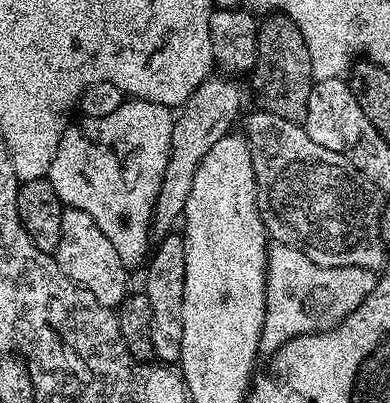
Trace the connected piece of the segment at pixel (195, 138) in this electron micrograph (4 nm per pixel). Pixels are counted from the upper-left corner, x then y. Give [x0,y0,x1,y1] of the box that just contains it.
[152,74,244,234]

